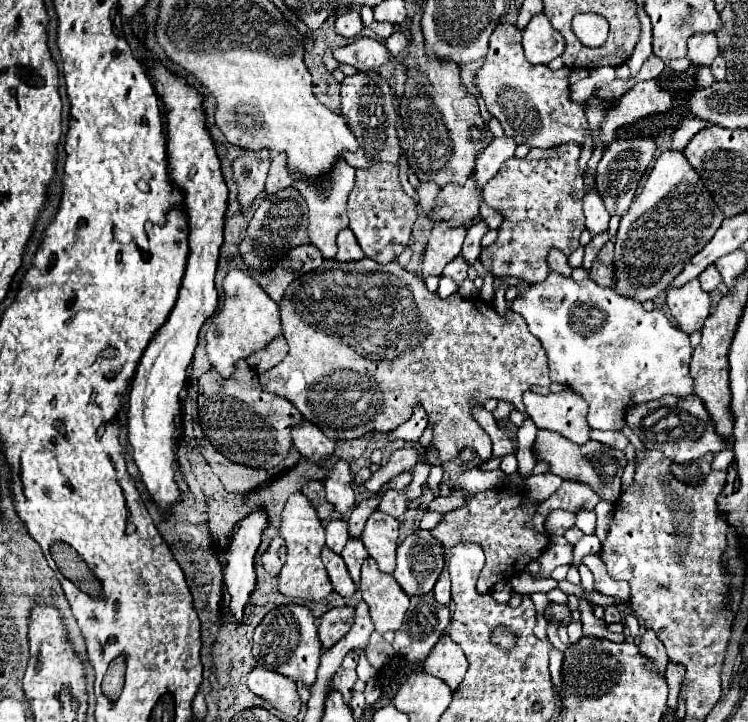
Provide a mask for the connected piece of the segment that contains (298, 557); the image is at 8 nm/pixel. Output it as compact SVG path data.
M294 492L282 512L282 526L280 526L282 538L288 548L286 564L280 570L280 592L286 596L296 598L308 598L308 600L322 600L332 592L330 578L326 576L326 568L320 560L320 552L324 548L324 528L322 522L312 506L312 502L302 494Z

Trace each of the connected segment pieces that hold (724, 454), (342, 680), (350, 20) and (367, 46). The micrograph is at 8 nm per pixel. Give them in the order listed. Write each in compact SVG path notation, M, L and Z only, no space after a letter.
M722 450L722 452L718 452L716 454L716 458L714 458L714 462L712 462L712 468L714 470L726 470L728 466L730 466L730 462L732 462L732 450Z
M348 652L342 660L342 666L338 668L338 672L334 674L332 686L344 696L346 702L350 702L352 696L352 686L356 682L356 666L358 666L358 652Z
M350 10L346 14L340 14L336 16L336 22L334 22L334 30L340 34L340 36L346 36L346 38L354 38L360 34L360 30L364 28L362 20L360 20L360 14Z
M354 38L350 44L334 48L332 56L356 70L376 70L388 62L388 50L376 38Z

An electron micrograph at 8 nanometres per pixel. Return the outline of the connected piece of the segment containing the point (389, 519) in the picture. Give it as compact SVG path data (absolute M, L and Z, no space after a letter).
M376 510L362 532L362 542L382 572L394 572L400 520Z

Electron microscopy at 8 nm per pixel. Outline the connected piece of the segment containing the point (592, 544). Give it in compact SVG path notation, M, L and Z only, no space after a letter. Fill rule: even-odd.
M585 535L580 542L574 547L574 566L578 566L582 563L582 558L588 554L594 554L600 552L602 544L596 535Z

